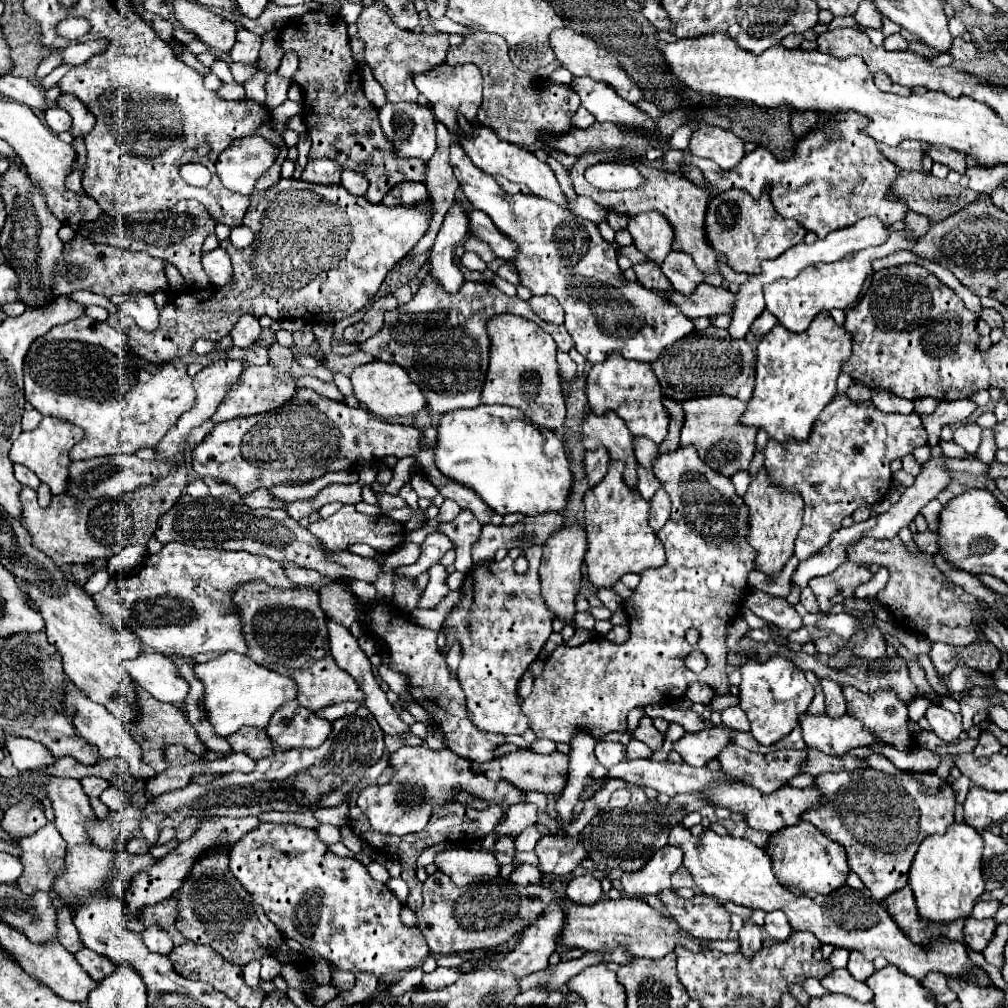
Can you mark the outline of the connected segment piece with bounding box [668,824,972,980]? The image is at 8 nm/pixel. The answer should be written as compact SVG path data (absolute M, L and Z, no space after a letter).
M676 824L668 834L668 844L678 846L684 852L682 866L692 874L696 886L702 894L716 898L720 904L734 902L740 906L748 906L752 910L782 910L786 912L790 926L794 930L808 930L812 932L822 944L834 944L846 950L858 950L868 960L876 956L884 956L890 964L894 964L900 972L922 980L928 972L942 972L944 976L970 976L972 960L966 954L966 946L960 942L952 942L946 938L934 940L934 948L920 948L910 944L908 936L896 926L890 914L880 906L878 900L866 896L862 890L854 890L842 886L838 892L826 896L796 896L788 888L784 888L770 864L770 856L764 848L754 846L746 838L734 838L730 834L718 836L712 830L704 830L700 836L692 836L682 824Z

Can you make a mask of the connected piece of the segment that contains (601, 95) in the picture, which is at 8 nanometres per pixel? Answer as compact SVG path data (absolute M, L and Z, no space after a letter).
M574 78L570 86L572 86L574 92L580 96L582 106L584 106L588 112L592 112L598 122L612 122L612 124L616 124L618 128L622 128L622 132L626 132L626 134L638 134L638 132L640 132L642 136L646 136L648 140L652 140L652 148L658 148L658 150L662 150L664 154L670 150L668 138L664 138L664 134L658 132L656 122L654 122L646 112L638 110L634 104L622 100L610 84L606 84L606 82L596 82L596 80L590 80L590 78Z

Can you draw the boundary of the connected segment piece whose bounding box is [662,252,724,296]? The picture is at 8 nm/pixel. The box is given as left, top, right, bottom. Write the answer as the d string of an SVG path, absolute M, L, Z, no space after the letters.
M670 252L662 262L662 272L670 278L670 282L674 284L674 290L680 292L682 296L690 296L694 288L698 288L698 284L702 282L720 286L724 280L721 275L700 272L694 260L690 260L690 256L682 252L680 254Z

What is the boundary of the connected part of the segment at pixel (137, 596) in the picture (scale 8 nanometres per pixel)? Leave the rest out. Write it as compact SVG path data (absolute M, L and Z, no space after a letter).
M172 542L164 544L158 554L148 556L144 566L134 576L112 578L108 586L102 592L94 594L92 598L98 604L98 610L104 614L106 622L116 626L120 624L128 626L130 630L134 630L136 636L140 636L144 648L152 648L164 656L180 654L194 658L196 654L204 652L224 654L228 650L246 654L248 646L242 634L242 618L236 606L232 604L232 594L246 582L264 582L270 588L278 590L298 588L292 580L288 580L284 568L280 564L274 564L274 560L266 556L252 556L250 552L230 552L222 548L194 548L188 544Z

